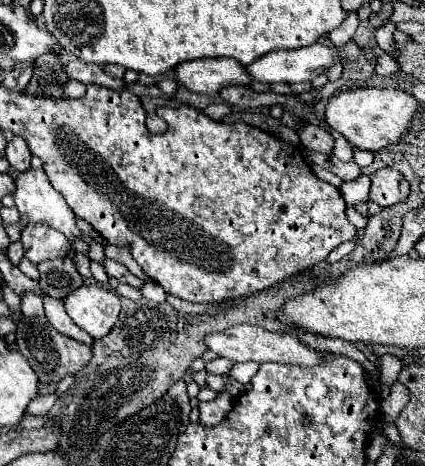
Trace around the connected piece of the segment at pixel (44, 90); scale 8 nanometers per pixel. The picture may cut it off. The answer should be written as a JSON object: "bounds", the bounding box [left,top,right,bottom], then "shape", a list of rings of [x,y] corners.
{"bounds":[27,55,69,99],"shape":[[[43,55],[43,59],[35,59],[33,77],[27,83],[27,95],[43,95],[53,99],[67,99],[63,93],[69,75],[65,71],[63,55]]]}

